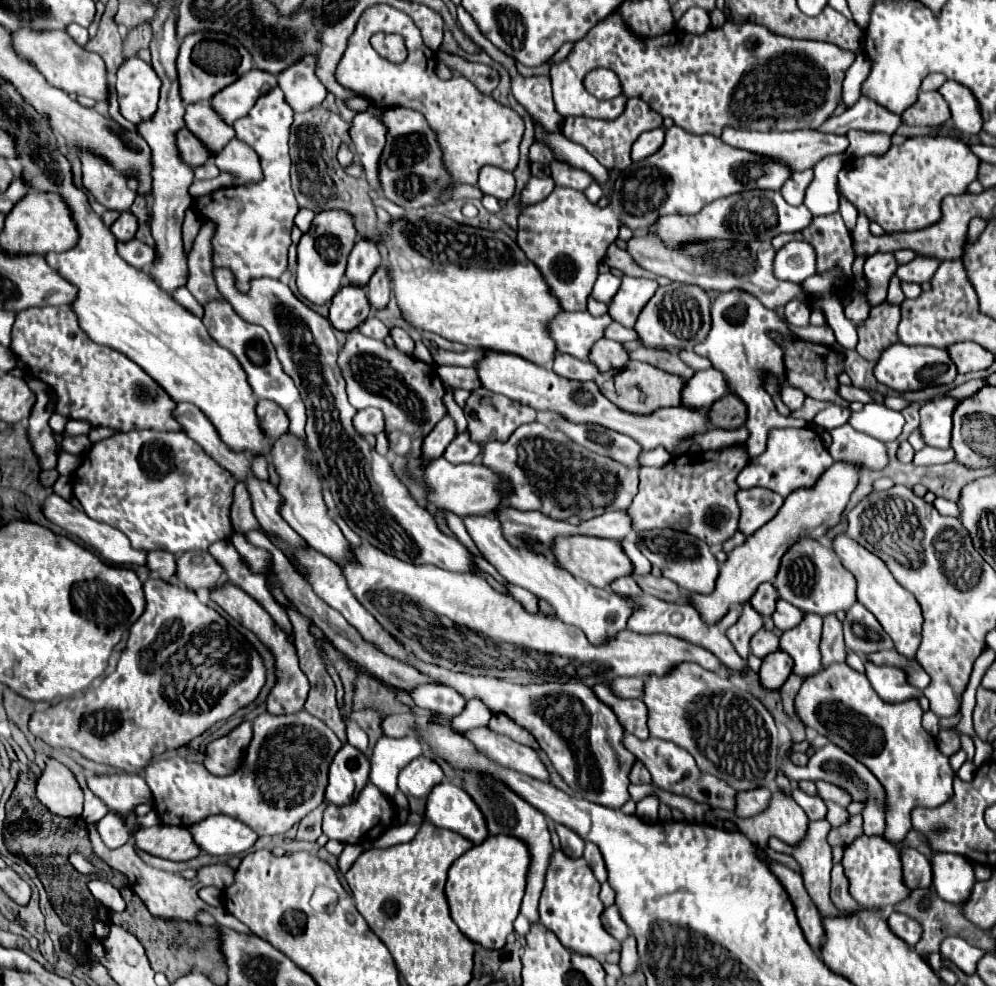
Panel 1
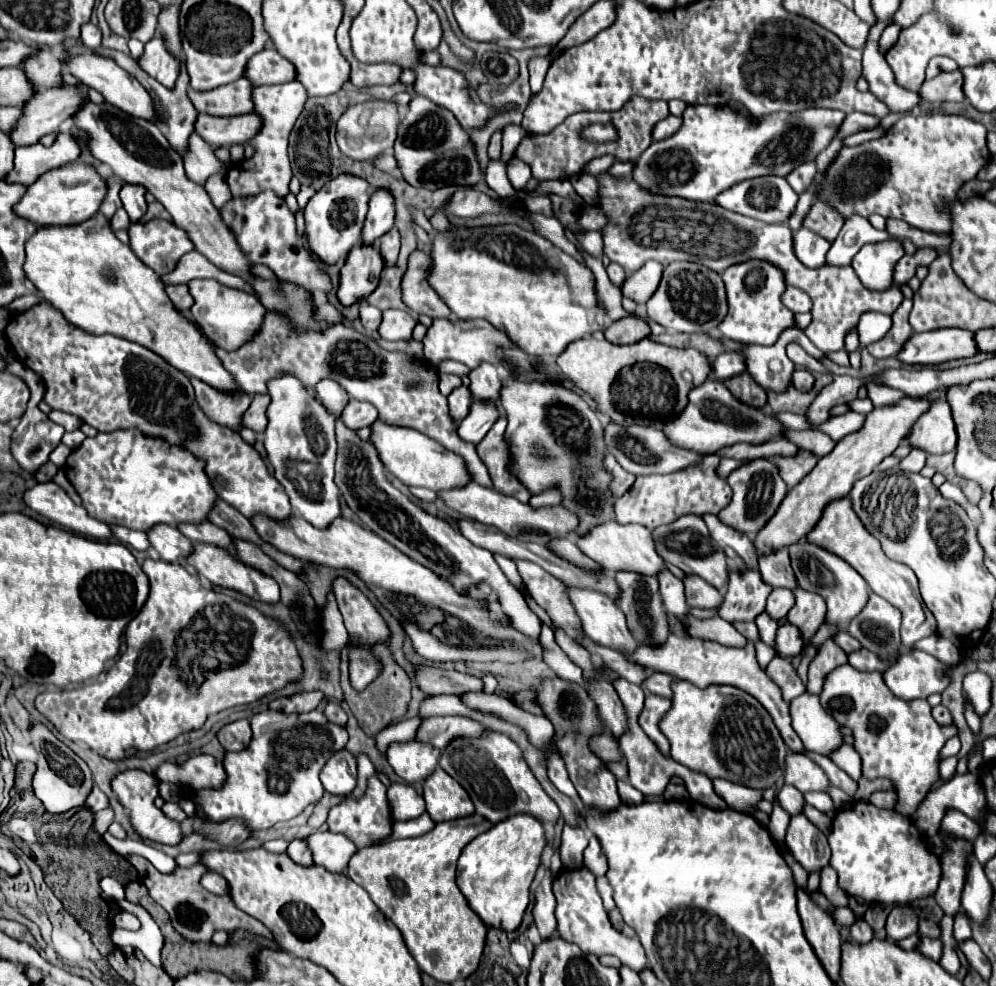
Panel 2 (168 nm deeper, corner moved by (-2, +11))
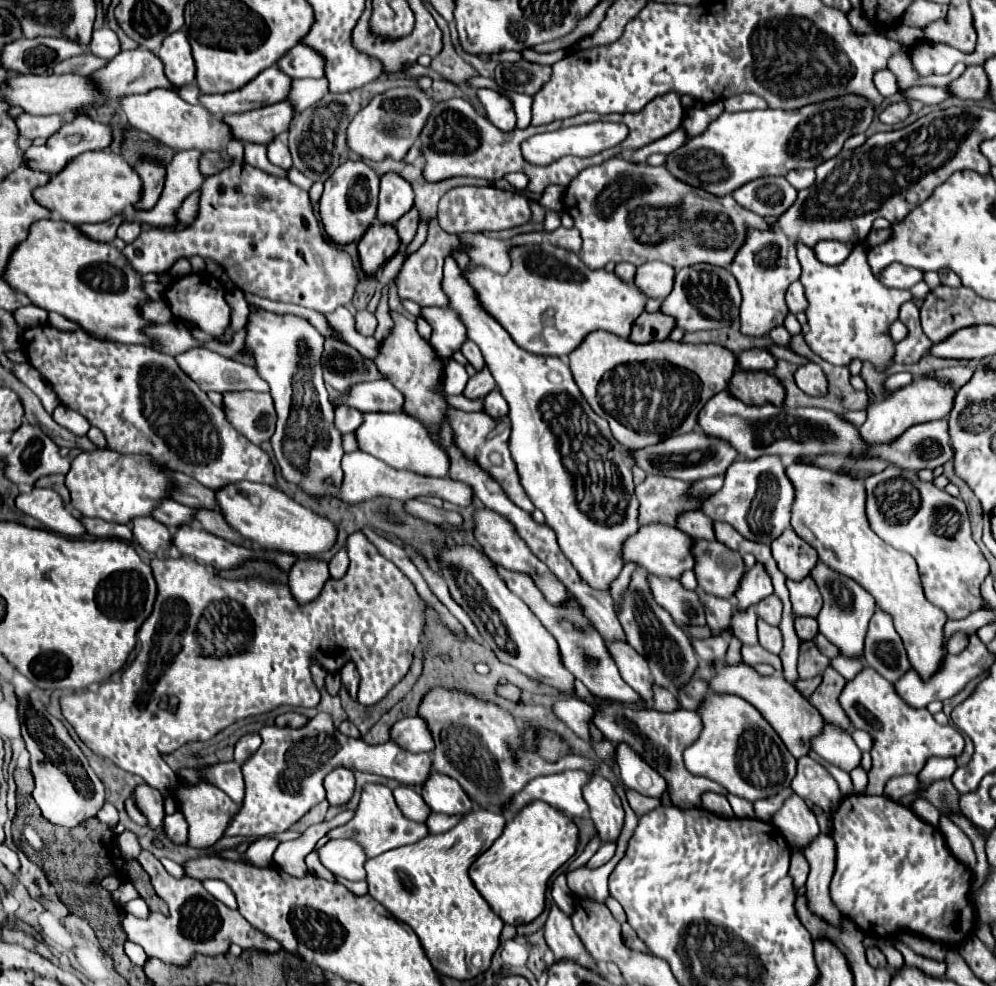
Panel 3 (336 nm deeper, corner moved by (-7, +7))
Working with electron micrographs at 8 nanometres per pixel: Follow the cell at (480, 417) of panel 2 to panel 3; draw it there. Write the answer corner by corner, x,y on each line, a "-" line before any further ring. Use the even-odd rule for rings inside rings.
490,391
484,397
484,409
482,411
492,419
500,419
500,417
508,415
508,405
506,405
506,399
500,395
500,391

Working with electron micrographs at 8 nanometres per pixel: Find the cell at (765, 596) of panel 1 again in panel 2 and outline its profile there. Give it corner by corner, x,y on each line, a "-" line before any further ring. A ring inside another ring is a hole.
781,547
781,549
761,555
759,557
759,573
761,573
763,581
773,587
785,587
785,589
797,587
787,547

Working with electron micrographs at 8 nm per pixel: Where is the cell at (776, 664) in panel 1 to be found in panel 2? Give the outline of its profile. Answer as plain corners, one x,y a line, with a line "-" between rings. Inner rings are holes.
781,625
777,631
777,645
775,651
781,657
795,657
801,653
805,641
801,641
801,631
795,625

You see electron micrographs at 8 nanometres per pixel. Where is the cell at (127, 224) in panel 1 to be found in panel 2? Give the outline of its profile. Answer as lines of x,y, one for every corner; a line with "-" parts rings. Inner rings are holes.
125,183
123,189
121,189
121,201
123,201
123,207
129,215
129,219
135,223
139,221
145,211
147,211
147,201
145,201
145,189
143,185
133,185
133,183

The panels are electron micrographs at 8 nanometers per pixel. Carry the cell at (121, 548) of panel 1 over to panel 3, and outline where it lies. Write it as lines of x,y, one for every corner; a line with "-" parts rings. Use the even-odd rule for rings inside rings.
34,487
30,493
22,493
16,497
16,507
22,513
42,521
54,533
60,533
66,537
86,535
86,527
66,511
62,497
54,489

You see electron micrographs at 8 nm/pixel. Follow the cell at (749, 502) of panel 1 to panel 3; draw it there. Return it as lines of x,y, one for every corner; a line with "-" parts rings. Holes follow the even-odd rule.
762,455
758,459
738,459
726,471
724,487
714,493
702,511
714,521
730,523
740,535
750,541
774,541
786,527
790,527
790,509
794,503
794,485
786,475
784,463
776,455

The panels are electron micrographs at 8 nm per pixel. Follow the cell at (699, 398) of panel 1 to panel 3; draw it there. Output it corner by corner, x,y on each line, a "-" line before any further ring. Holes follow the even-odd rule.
748,349
738,355
738,367
746,371
772,371
772,355
766,349

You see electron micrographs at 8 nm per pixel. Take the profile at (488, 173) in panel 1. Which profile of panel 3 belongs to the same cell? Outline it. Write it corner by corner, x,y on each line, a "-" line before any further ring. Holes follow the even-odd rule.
478,89
478,99
482,101
482,105
486,109
486,117
494,127
498,127
504,133
512,131
516,127
512,103
504,95
490,91
490,89

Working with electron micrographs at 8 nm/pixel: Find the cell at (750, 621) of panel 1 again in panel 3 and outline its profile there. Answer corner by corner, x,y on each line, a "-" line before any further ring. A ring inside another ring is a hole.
756,563
752,569
748,569
740,581
736,595
736,611
746,611
748,607
756,605
758,601
762,601
764,597
772,595
772,581
764,569
764,565

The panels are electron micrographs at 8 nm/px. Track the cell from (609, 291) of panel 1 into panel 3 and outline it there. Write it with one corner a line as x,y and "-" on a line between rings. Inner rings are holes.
618,263
616,269
614,269
614,273
616,273
622,281
632,283
632,281
634,281
634,273
636,273
636,267
630,265
630,263

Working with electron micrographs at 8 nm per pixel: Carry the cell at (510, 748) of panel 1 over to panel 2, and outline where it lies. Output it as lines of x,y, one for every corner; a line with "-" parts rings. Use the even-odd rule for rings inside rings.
423,717
415,739
437,749
445,749
455,737
479,737
483,725
467,717

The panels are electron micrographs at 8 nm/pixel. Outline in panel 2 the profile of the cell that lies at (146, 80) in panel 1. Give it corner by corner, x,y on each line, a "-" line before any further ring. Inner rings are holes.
157,35
145,45
145,53
139,59
139,67
169,89
175,85
181,69
181,65
177,65
177,57
173,57
165,49
165,41
161,41
161,37

